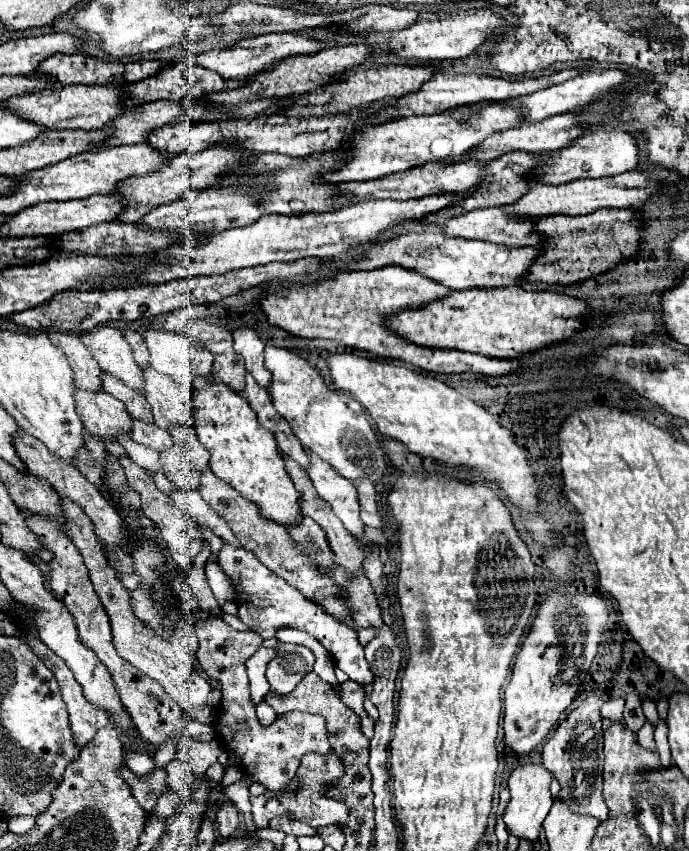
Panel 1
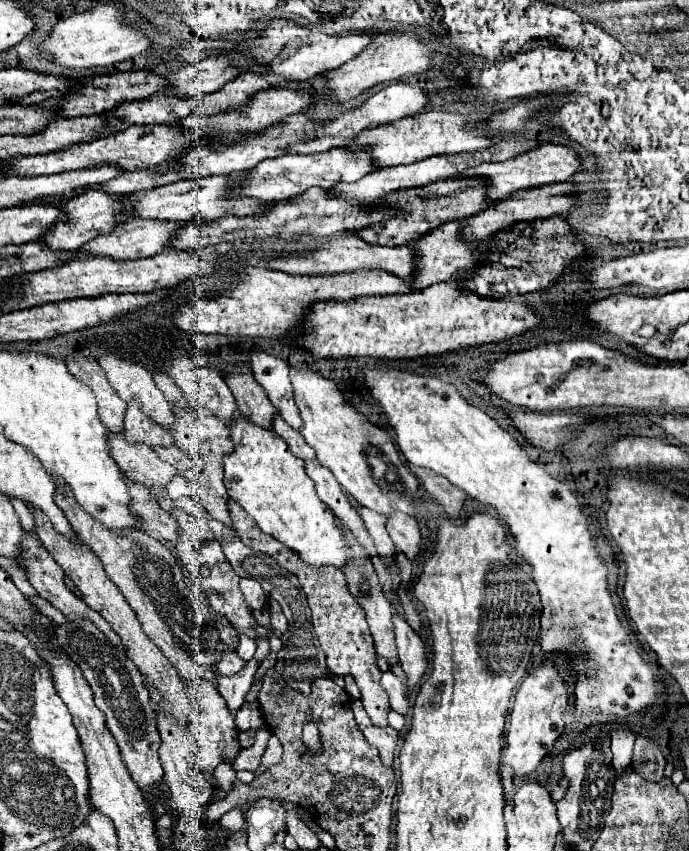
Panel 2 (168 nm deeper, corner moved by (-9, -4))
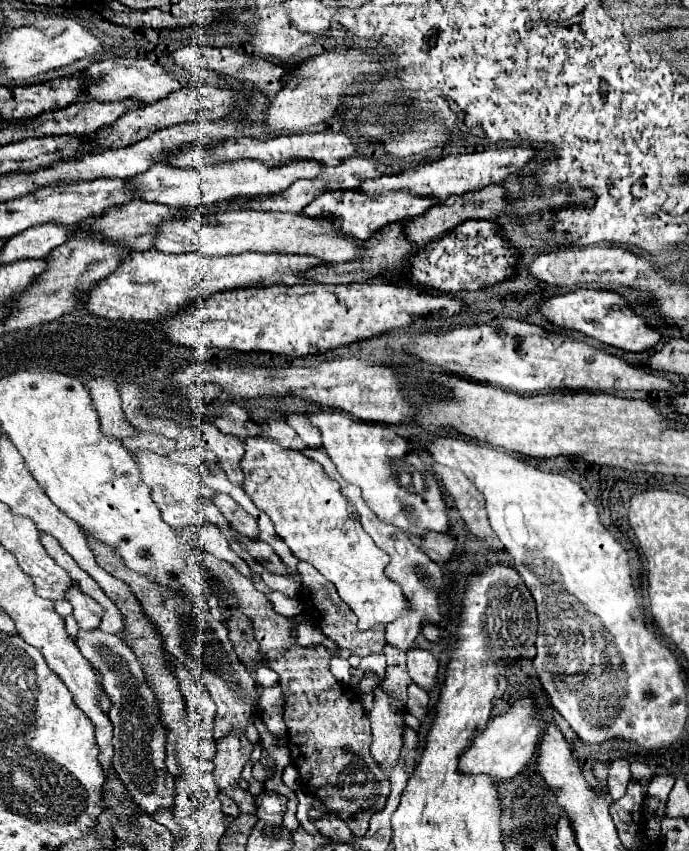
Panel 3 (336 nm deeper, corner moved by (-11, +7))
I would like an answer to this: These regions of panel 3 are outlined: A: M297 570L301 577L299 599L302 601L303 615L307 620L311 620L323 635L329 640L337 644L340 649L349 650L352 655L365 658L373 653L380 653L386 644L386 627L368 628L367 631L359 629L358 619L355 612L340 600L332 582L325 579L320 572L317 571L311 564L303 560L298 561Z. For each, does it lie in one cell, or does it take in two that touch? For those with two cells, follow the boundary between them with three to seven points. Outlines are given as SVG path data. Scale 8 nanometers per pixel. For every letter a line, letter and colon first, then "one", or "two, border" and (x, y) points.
A: one

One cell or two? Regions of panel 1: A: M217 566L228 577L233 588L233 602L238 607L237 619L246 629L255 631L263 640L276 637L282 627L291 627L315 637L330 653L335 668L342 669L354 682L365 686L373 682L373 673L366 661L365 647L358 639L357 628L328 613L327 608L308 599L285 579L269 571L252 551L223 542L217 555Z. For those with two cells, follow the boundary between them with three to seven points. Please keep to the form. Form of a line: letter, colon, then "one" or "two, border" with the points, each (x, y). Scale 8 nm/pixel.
A: one

